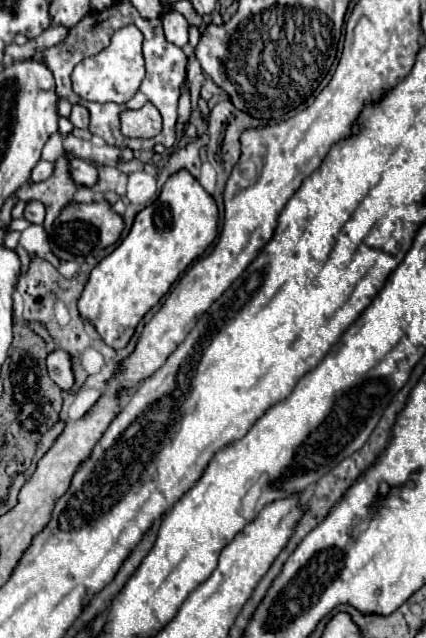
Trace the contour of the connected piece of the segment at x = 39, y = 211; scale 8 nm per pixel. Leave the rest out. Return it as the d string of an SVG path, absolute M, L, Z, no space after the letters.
M31 201L31 203L27 205L27 209L25 209L25 219L27 219L29 223L41 225L43 219L45 219L45 207L43 207L43 203Z

